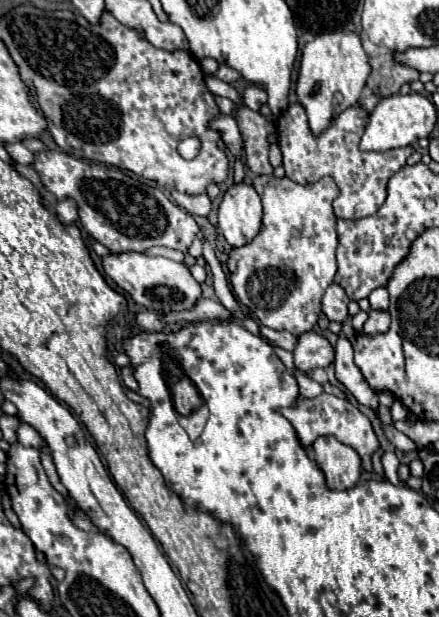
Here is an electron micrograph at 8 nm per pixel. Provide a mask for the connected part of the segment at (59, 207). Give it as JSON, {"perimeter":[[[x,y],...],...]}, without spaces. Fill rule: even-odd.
{"perimeter":[[[62,199],[54,203],[54,211],[62,223],[76,223],[78,221],[78,205],[74,199]]]}

